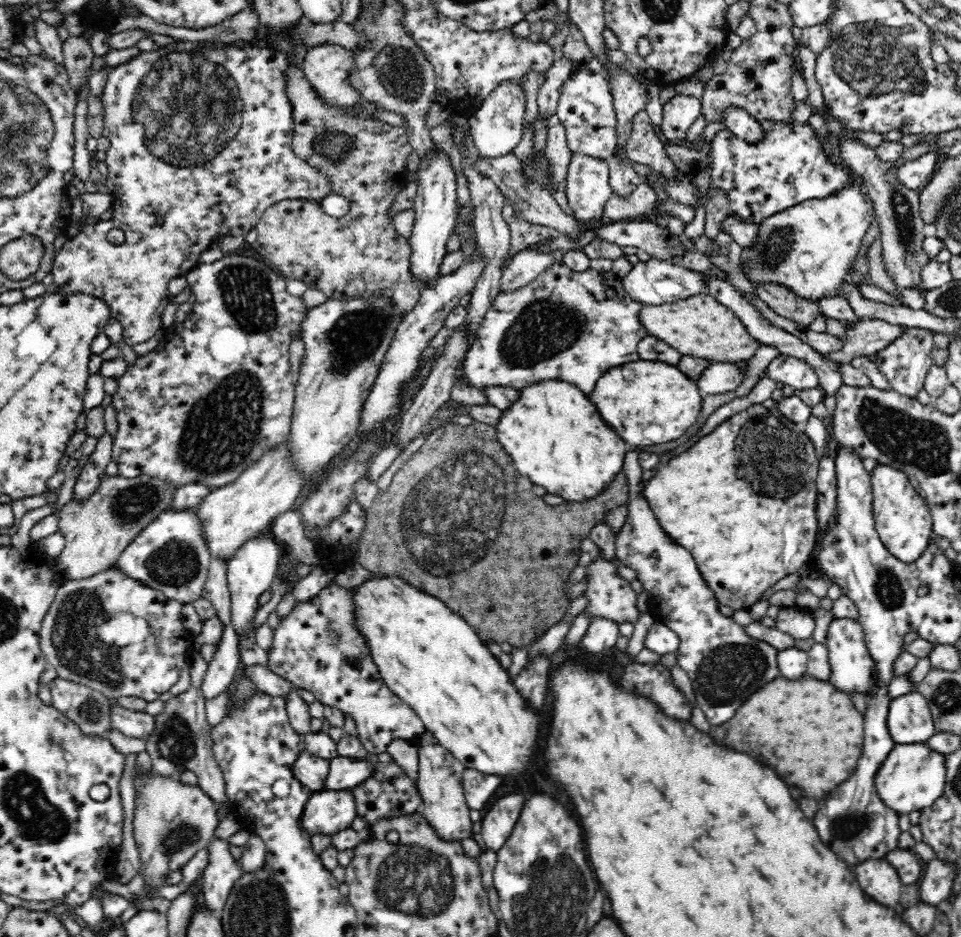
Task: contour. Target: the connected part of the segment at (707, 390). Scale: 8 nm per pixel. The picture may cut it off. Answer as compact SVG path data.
M712 361L702 372L698 386L701 394L718 395L735 392L746 378L736 363Z

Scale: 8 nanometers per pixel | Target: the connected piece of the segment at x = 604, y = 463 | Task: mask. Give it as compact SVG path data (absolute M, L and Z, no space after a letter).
M540 380L540 382L534 382L534 384L526 386L526 388L522 388L519 391L518 401L515 401L506 411L502 411L502 416L500 416L500 420L495 426L498 441L510 455L519 474L530 479L533 484L544 486L548 494L556 494L556 496L563 498L565 502L584 502L584 500L590 500L590 498L602 494L614 479L614 476L622 472L623 462L625 461L624 454L628 452L628 448L632 448L624 440L620 440L620 436L614 430L610 430L610 426L600 418L598 410L594 408L594 404L592 404L591 400L588 400L588 396L586 396L585 392L582 392L582 389L575 384L562 382L561 380Z

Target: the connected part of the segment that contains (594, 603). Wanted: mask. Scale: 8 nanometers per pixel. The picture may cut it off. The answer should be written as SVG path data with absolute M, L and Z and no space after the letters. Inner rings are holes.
M602 552L595 562L588 564L585 580L587 580L587 589L583 592L588 600L588 605L583 610L584 614L589 614L592 619L594 618L607 618L614 622L631 622L633 624L640 623L638 618L638 607L636 606L637 595L630 587L628 580L618 575L615 570L617 560L604 559Z

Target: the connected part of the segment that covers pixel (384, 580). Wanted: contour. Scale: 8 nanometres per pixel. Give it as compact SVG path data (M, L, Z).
M374 576L354 591L356 625L386 686L414 709L425 729L465 769L500 777L521 777L534 768L544 714L536 713L510 680L475 628L435 596L418 590L397 576Z

